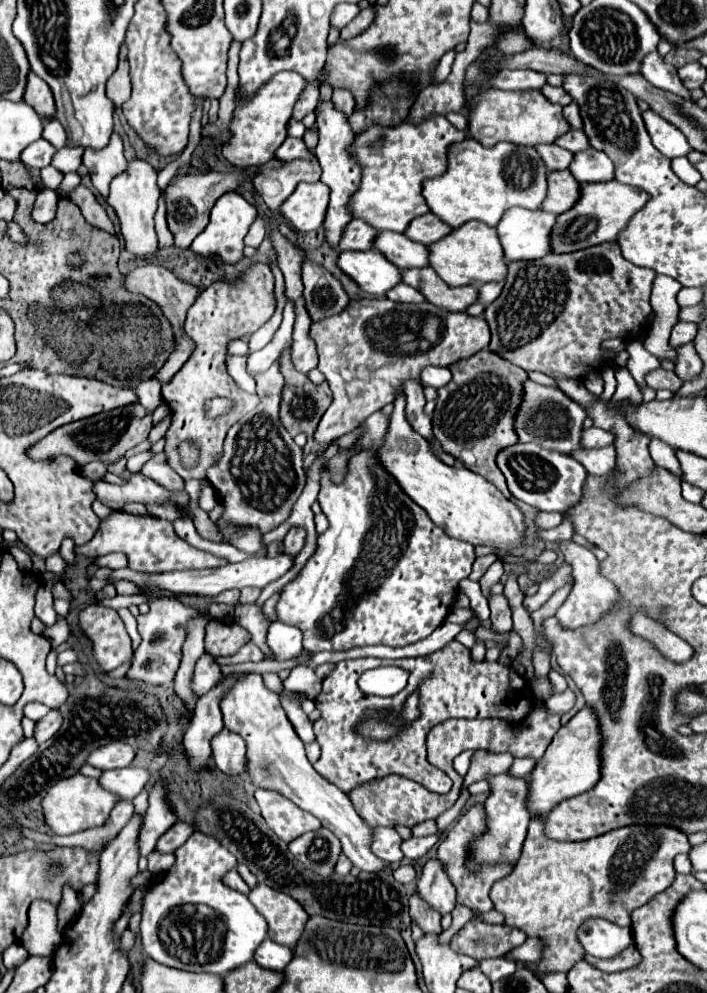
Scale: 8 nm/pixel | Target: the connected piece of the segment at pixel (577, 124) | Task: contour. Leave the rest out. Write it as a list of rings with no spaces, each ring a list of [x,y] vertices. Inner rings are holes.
[[[570,102],[568,106],[564,106],[564,118],[568,120],[568,124],[574,128],[574,130],[580,130],[582,128],[582,118],[580,118],[580,108],[576,102]]]

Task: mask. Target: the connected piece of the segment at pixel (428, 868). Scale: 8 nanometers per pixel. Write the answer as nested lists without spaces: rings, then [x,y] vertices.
[[[430,858],[422,866],[418,880],[418,894],[440,914],[452,912],[456,906],[456,890],[438,858]]]

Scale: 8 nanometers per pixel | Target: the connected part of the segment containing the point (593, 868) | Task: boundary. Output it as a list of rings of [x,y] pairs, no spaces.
[[[546,816],[530,820],[520,862],[516,864],[516,868],[510,876],[494,882],[494,886],[490,890],[490,900],[494,902],[494,910],[498,910],[506,916],[508,926],[520,928],[528,936],[544,938],[546,948],[544,948],[542,960],[538,962],[538,968],[534,970],[538,976],[548,970],[568,972],[580,960],[588,962],[594,968],[600,968],[602,972],[618,972],[618,970],[634,968],[640,962],[640,954],[634,946],[628,948],[626,954],[608,958],[608,960],[582,958],[584,948],[576,940],[576,928],[586,918],[604,918],[618,926],[630,926],[630,912],[634,908],[646,904],[660,890],[666,890],[672,884],[672,880],[676,876],[674,856],[682,854],[682,852],[690,852],[688,836],[684,832],[668,828],[668,826],[628,826],[628,828],[618,828],[618,830],[606,832],[604,836],[596,836],[596,838],[590,838],[584,842],[552,842],[544,834],[544,822],[546,822]]]

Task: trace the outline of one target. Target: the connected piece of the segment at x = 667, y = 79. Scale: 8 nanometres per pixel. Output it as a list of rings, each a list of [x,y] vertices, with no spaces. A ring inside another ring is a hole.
[[[656,50],[646,54],[642,58],[642,66],[640,66],[640,72],[644,74],[644,78],[648,82],[652,82],[654,86],[662,88],[662,90],[668,90],[668,92],[674,92],[682,98],[690,98],[688,96],[688,90],[680,84],[678,80],[678,74],[676,74],[676,68],[672,64],[668,64]]]

